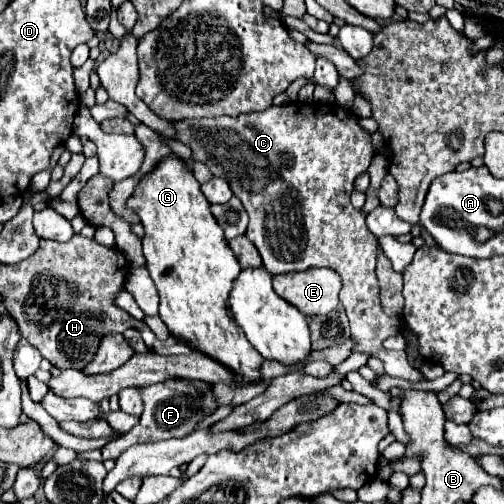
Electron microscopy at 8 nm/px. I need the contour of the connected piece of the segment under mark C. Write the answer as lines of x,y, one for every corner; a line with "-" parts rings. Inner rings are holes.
285,104
285,106
271,106
269,110
265,112
251,112
251,114
241,114
241,116
219,116
219,118
199,118
199,120
183,120
183,122
173,122
177,128
179,128
179,140
187,146
191,146
193,150
193,160
201,160
205,162
213,176
219,176
219,178
225,178
233,190
233,194
243,202
247,214
249,214
249,226
247,226
247,232
245,236
255,244
255,248
259,250
261,258
263,258
263,266
267,268
267,272
271,274
285,274
285,272
303,272
303,270
309,270
309,268
331,268
335,270
339,276
341,276
341,282
343,282
343,288
339,292
339,300
341,304
345,306
345,312
349,316
349,322
351,322
351,336
355,340
355,348
353,352
367,352
379,360
383,360
385,364
385,374
389,376
399,376
399,378
405,378
405,380
411,380
411,382
421,382
423,376
419,374
417,368
413,368
409,362
407,362
407,354
405,350
401,352
391,352
391,350
383,350
383,340
389,338
389,336
395,336
399,334
399,328
397,328
397,320
387,316
381,308
381,302
379,302
379,282
377,282
377,276
375,276
375,264
377,264
377,238
375,234
367,234
367,226
365,226
365,212
363,210
357,210
353,208
349,196
353,192
353,182
359,174
367,172
369,164
371,164
371,158
373,158
373,144
371,144
371,134
365,132
359,122
359,118
349,110
349,108
343,108
339,104
329,104
327,106
319,106
319,104

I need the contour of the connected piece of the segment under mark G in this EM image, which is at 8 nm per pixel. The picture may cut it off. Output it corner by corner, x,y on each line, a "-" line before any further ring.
163,160
163,164
159,164
159,168
151,172
151,176
145,176
139,182
127,206
139,214
141,224
145,228
145,236
143,236
145,268
149,270
149,276
155,282
155,288
159,294
159,318
167,324
167,330
175,338
187,342
193,350
229,368
235,376
237,388
261,382
263,378
261,378
259,368
263,364
263,356
259,356
259,352
251,348
251,344
243,336
243,330
237,326
235,318
229,314
229,294
231,294
235,278
241,272
241,266
235,260
223,236
223,230
219,228
217,220
211,216
209,202
201,194
201,188
195,176
187,172
187,168
179,164
179,160

